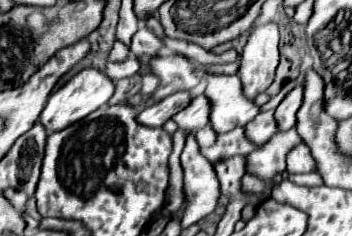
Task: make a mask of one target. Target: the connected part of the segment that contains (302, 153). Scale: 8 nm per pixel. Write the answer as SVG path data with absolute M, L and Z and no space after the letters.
M298 144L286 158L288 162L288 172L292 174L304 174L304 172L316 172L316 160L306 144Z

